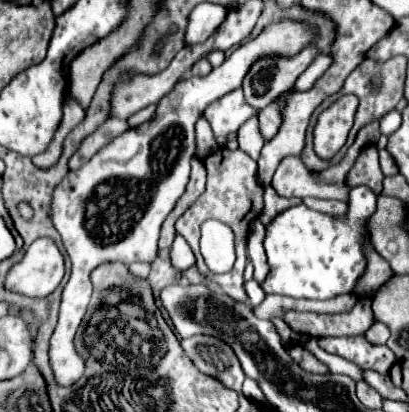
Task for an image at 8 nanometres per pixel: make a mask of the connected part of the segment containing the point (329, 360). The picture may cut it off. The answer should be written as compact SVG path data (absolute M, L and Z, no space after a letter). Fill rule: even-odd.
M310 337L304 344L304 347L307 348L319 361L324 363L331 373L348 375L355 381L363 380L363 370L361 368L335 354L325 352L319 347L317 338Z

